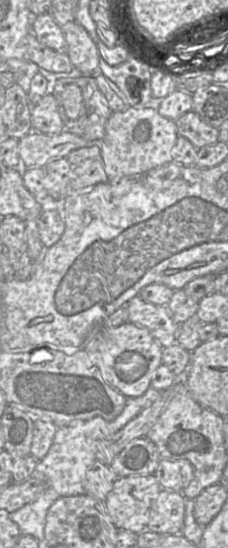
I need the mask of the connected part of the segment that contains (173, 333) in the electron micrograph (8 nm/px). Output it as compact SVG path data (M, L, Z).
M135 296L126 303L126 307L129 322L146 329L163 347L176 343L179 326L166 306L155 305Z

